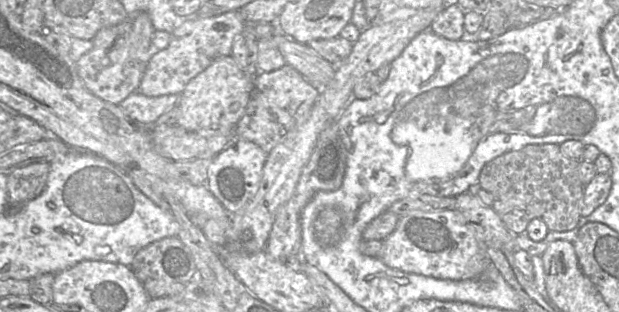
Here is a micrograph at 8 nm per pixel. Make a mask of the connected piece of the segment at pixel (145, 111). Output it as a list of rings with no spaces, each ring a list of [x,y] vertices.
[[[135,92],[119,105],[123,112],[135,123],[151,127],[156,120],[178,105],[180,95],[148,97]]]

